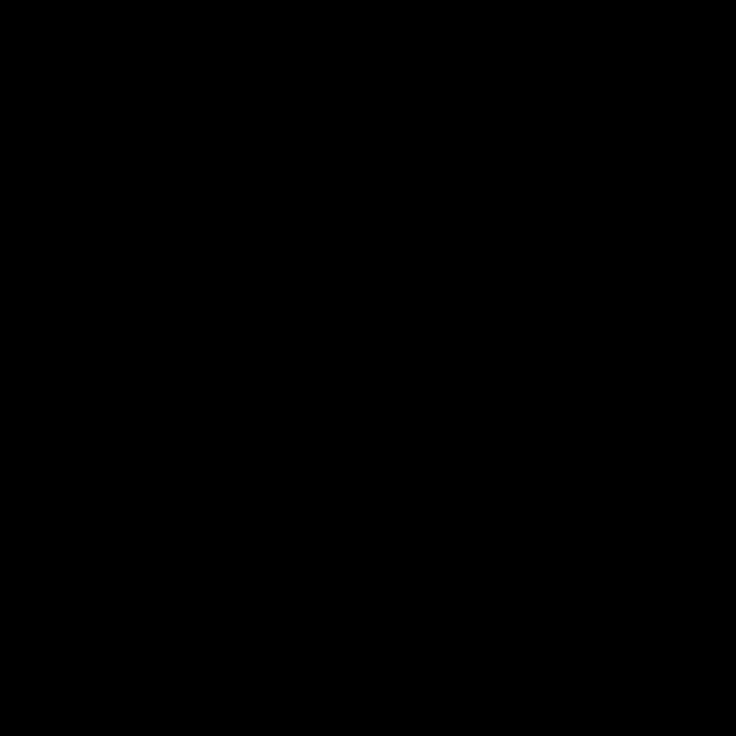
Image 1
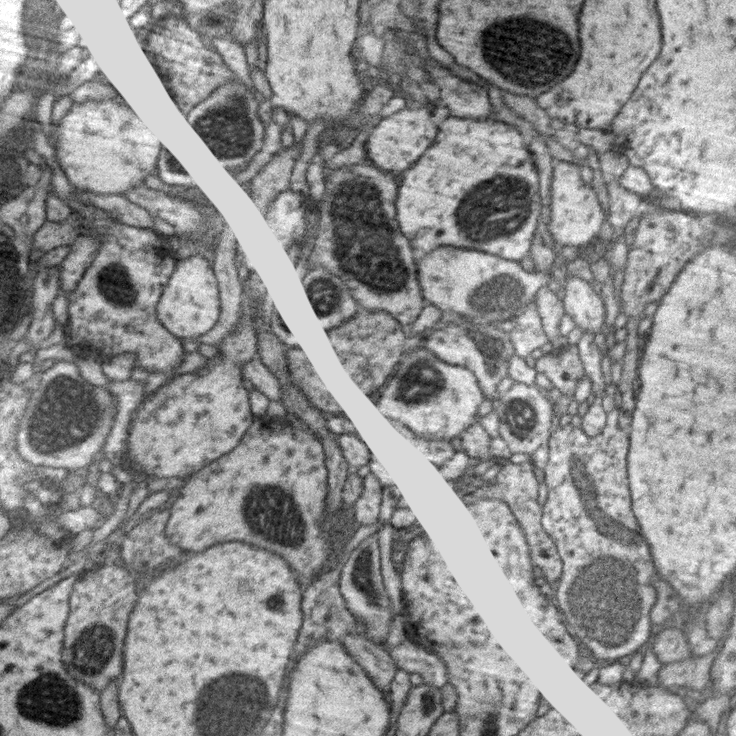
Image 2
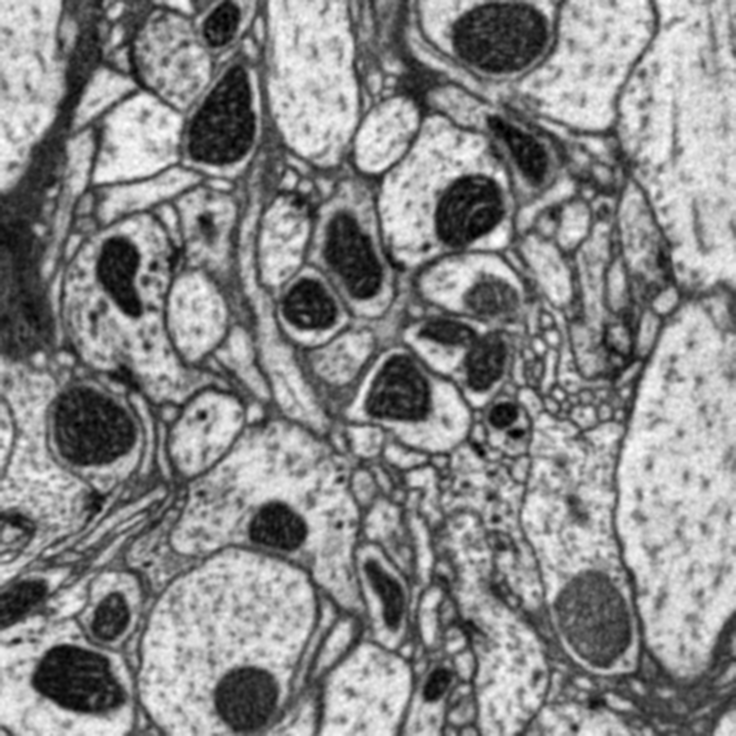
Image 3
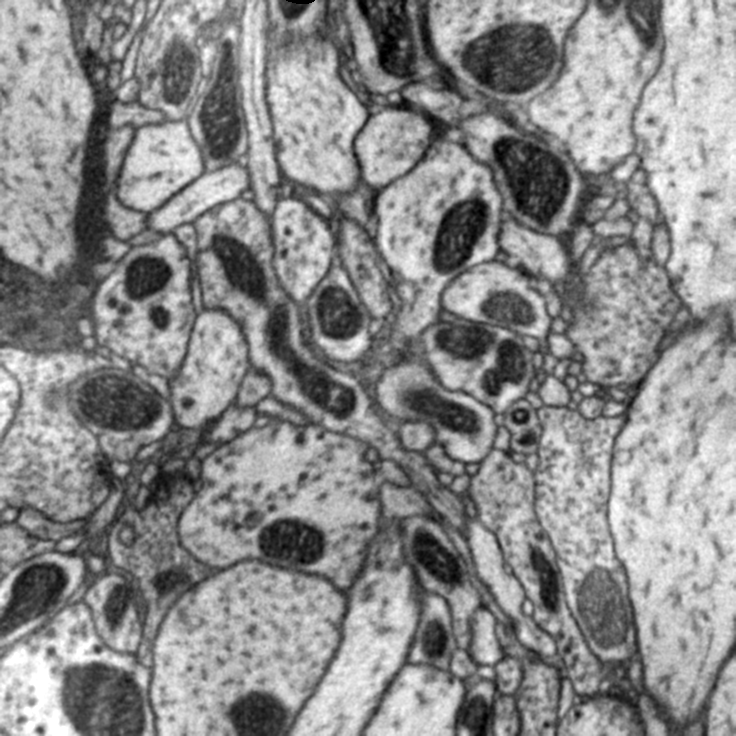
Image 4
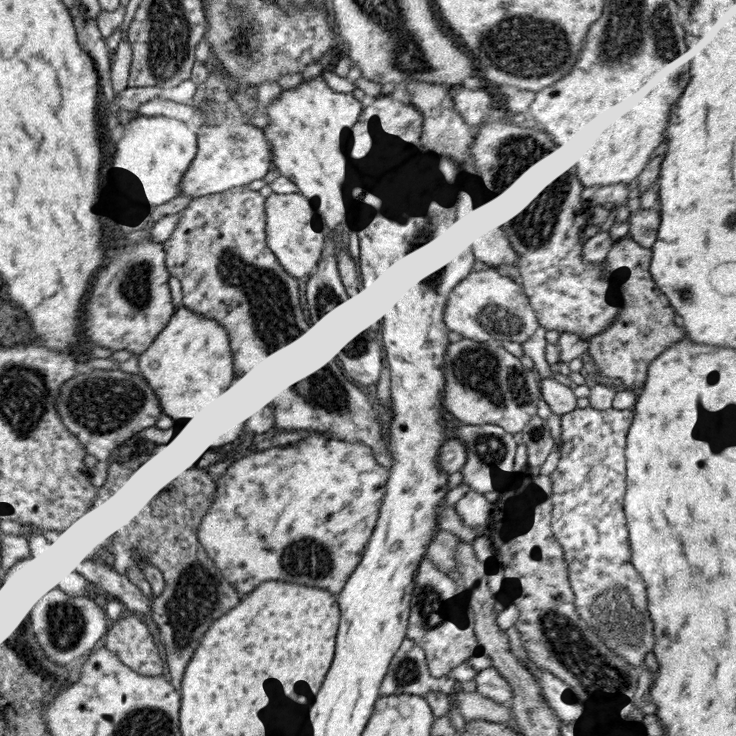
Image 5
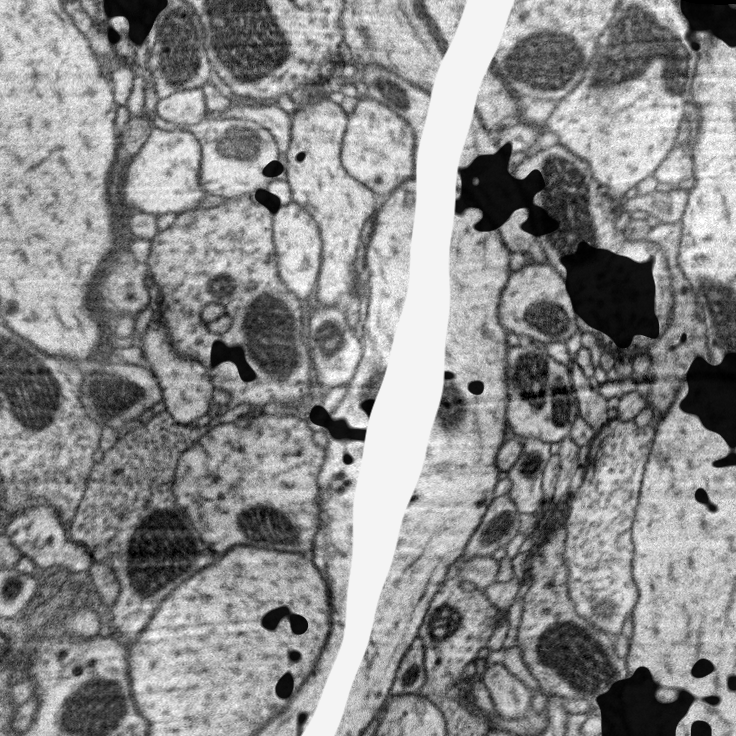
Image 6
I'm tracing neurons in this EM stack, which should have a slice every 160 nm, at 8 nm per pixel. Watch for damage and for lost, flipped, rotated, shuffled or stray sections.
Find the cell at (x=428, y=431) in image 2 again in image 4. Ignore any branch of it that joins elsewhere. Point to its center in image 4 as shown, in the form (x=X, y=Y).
(x=463, y=425)

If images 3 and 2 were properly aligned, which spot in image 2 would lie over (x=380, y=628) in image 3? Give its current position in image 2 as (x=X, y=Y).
(x=372, y=654)

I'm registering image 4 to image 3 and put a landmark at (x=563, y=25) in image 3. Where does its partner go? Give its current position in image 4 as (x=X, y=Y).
(x=570, y=50)

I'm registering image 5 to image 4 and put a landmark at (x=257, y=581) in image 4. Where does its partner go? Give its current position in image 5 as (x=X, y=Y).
(x=273, y=597)

